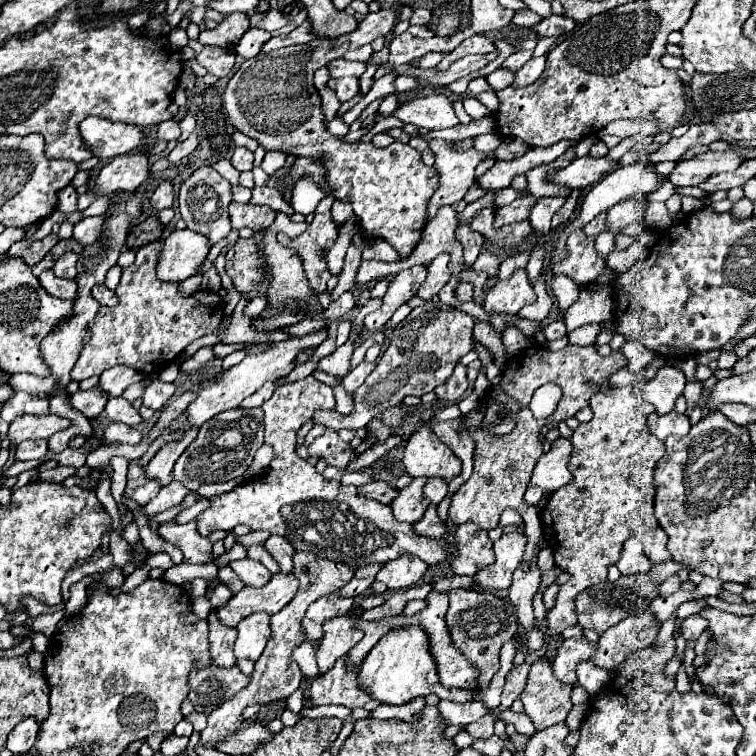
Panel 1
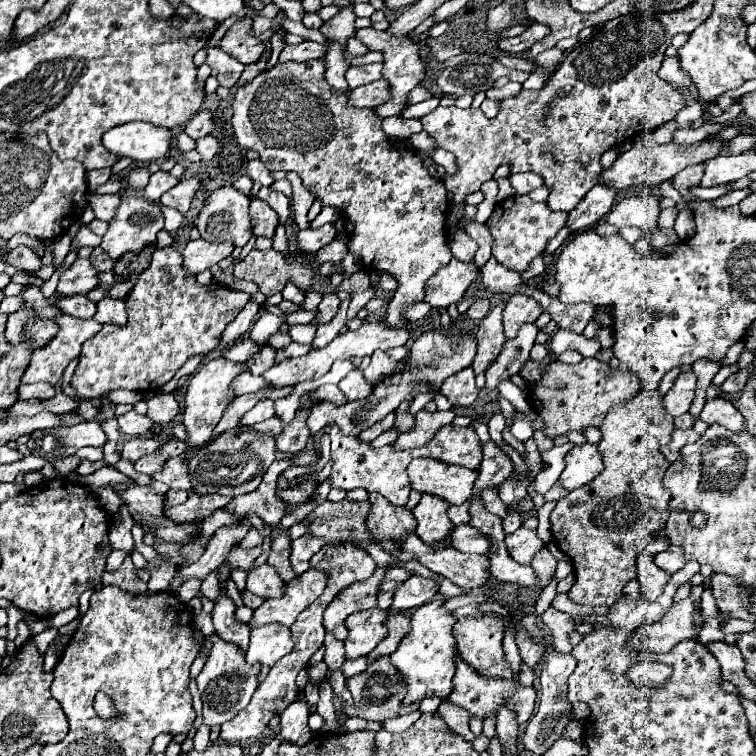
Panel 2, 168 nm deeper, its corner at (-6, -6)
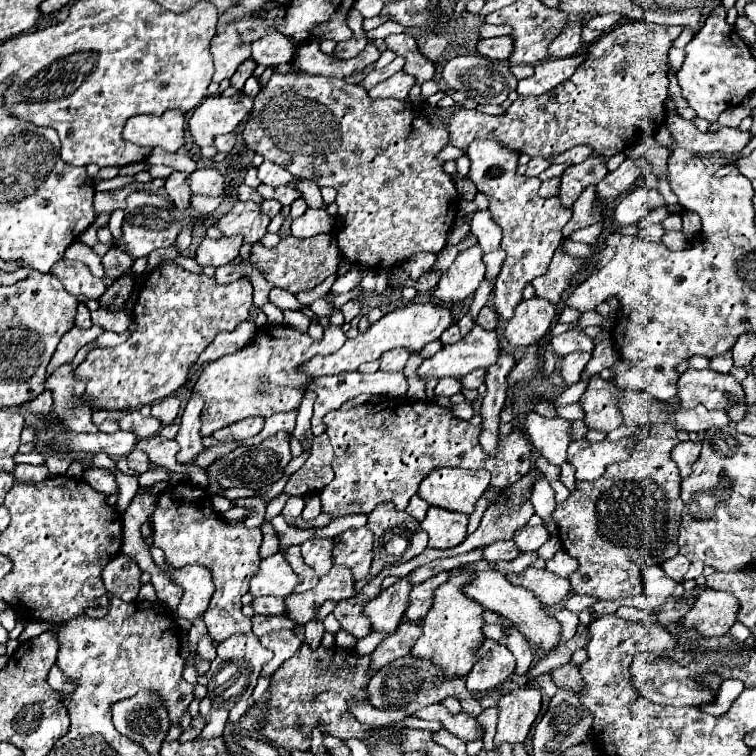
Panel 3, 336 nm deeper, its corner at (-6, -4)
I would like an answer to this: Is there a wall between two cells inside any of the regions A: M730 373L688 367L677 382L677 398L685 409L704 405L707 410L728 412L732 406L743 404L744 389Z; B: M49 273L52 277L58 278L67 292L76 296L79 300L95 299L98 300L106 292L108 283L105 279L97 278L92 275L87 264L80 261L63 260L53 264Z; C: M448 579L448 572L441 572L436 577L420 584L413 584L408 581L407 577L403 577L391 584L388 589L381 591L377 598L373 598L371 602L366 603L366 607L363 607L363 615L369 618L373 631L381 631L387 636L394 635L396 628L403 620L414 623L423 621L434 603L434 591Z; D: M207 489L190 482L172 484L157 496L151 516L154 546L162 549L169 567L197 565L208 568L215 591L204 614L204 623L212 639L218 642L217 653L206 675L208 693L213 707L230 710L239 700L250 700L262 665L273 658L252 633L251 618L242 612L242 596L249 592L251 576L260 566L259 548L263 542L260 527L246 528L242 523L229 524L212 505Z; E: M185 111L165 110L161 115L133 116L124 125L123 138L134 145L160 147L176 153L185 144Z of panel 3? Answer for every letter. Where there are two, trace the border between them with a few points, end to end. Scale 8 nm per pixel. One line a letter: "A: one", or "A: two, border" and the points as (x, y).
A: one
B: one
C: two, border (414, 584), (408, 595), (409, 603), (404, 610), (404, 619)
D: two, border (251, 633), (236, 633), (218, 643)
E: one

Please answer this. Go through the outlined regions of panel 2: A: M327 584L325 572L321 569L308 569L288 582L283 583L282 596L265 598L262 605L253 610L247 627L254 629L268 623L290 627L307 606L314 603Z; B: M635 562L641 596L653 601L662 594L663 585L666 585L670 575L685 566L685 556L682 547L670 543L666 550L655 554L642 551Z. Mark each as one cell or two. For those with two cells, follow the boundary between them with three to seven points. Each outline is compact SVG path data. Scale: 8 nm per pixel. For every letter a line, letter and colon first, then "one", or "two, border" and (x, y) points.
A: one
B: two, border (654, 554), (654, 562), (671, 574)

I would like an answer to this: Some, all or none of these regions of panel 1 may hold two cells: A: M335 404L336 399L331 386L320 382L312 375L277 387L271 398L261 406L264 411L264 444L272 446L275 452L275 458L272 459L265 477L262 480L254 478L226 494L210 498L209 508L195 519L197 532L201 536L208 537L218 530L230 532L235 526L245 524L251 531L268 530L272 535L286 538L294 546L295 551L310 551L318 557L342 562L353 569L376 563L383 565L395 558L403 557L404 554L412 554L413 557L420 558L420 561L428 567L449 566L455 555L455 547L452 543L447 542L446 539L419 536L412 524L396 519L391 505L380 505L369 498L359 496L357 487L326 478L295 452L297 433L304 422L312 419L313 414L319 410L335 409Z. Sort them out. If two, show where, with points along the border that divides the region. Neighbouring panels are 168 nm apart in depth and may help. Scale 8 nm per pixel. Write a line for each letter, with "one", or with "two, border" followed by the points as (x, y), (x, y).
A: one

